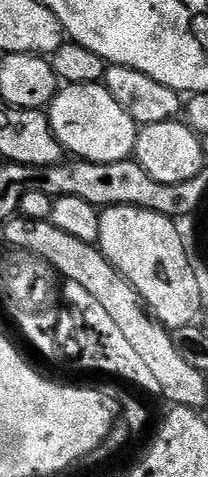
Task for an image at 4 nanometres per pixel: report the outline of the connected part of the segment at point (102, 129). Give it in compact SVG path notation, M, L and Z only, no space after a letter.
M103 82L61 86L46 111L54 137L69 156L86 163L109 163L133 158L138 124L110 97Z

